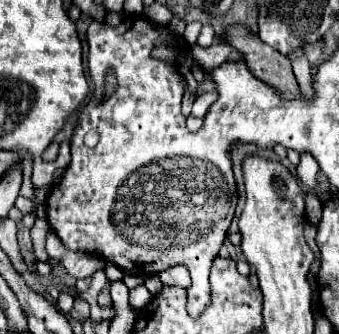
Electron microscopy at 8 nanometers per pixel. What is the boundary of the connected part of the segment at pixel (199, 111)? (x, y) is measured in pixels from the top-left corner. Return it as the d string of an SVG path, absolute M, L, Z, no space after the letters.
M217 92L204 93L194 101L191 114L195 117L204 118L211 104L217 99Z

